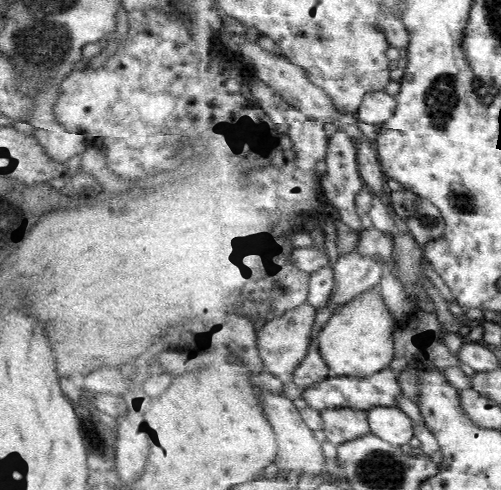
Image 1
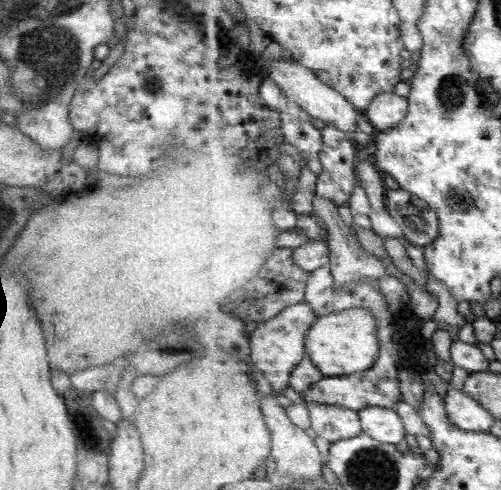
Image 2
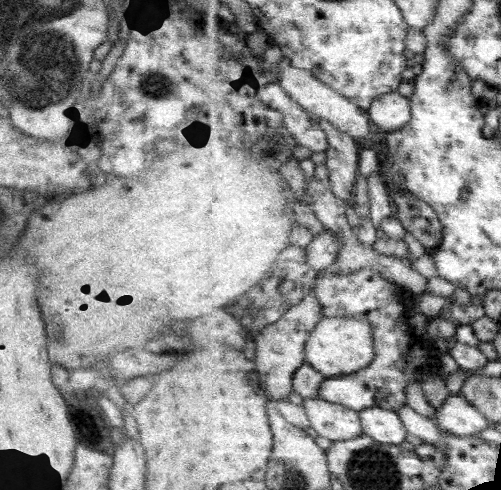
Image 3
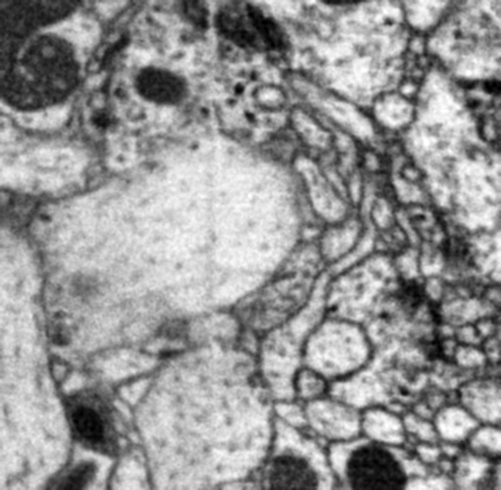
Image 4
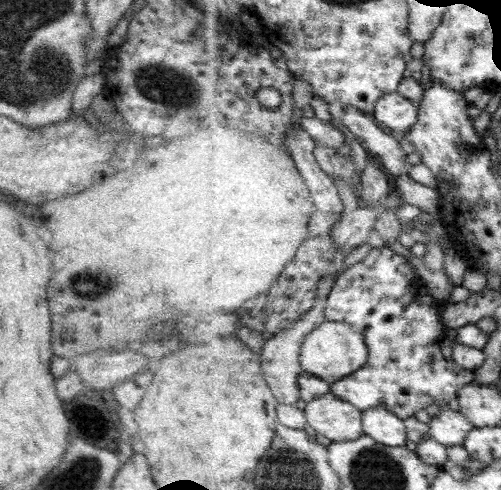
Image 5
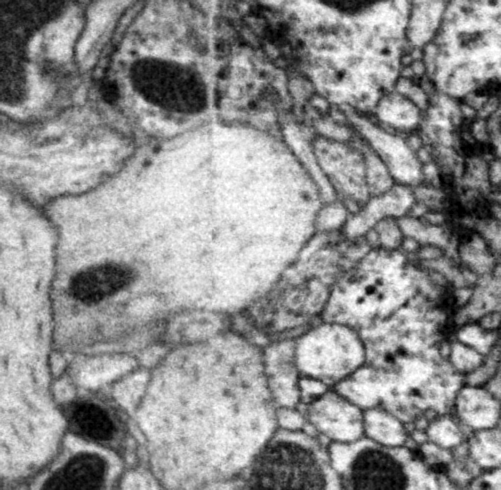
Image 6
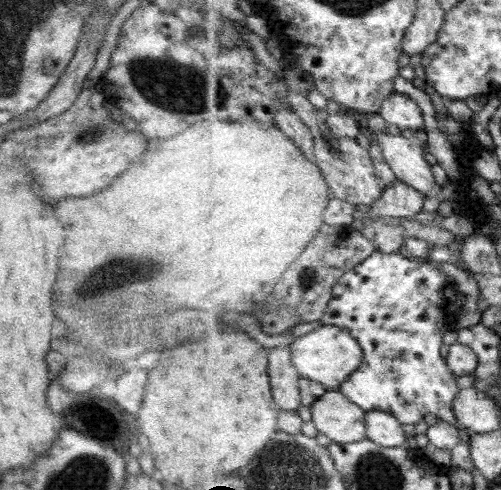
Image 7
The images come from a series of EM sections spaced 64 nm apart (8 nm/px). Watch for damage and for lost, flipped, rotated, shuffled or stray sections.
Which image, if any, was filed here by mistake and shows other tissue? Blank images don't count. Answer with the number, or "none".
none

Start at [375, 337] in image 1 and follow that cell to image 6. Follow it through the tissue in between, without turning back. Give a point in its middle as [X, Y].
[330, 352]

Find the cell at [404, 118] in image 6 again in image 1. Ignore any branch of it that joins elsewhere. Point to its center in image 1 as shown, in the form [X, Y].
[378, 109]

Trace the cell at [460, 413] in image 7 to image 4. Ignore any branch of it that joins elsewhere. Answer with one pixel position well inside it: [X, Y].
[487, 399]

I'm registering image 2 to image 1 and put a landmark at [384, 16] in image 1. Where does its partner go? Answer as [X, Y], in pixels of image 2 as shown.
[392, 17]

